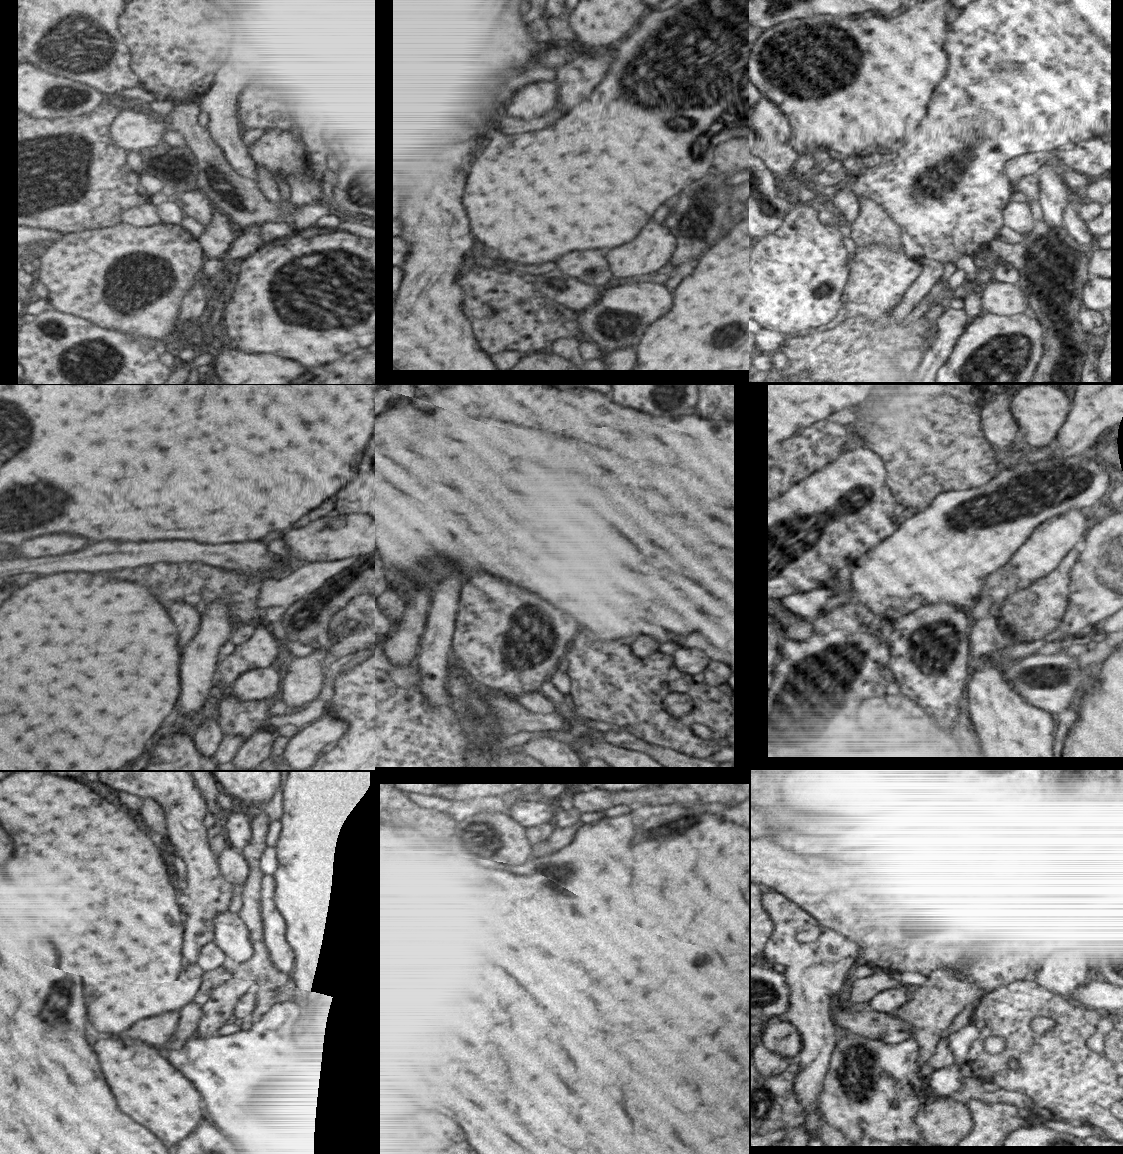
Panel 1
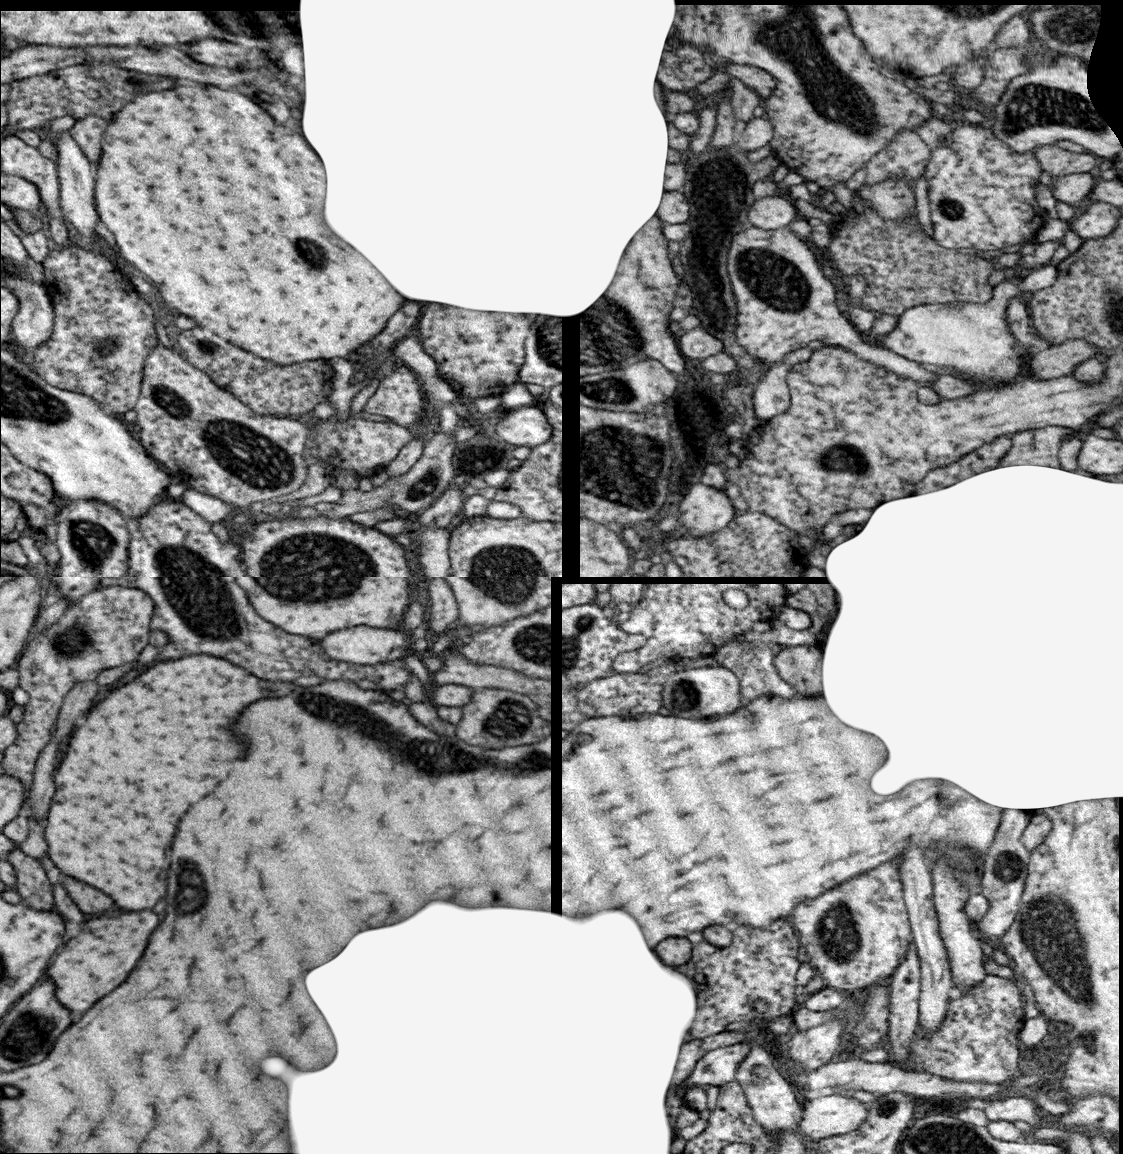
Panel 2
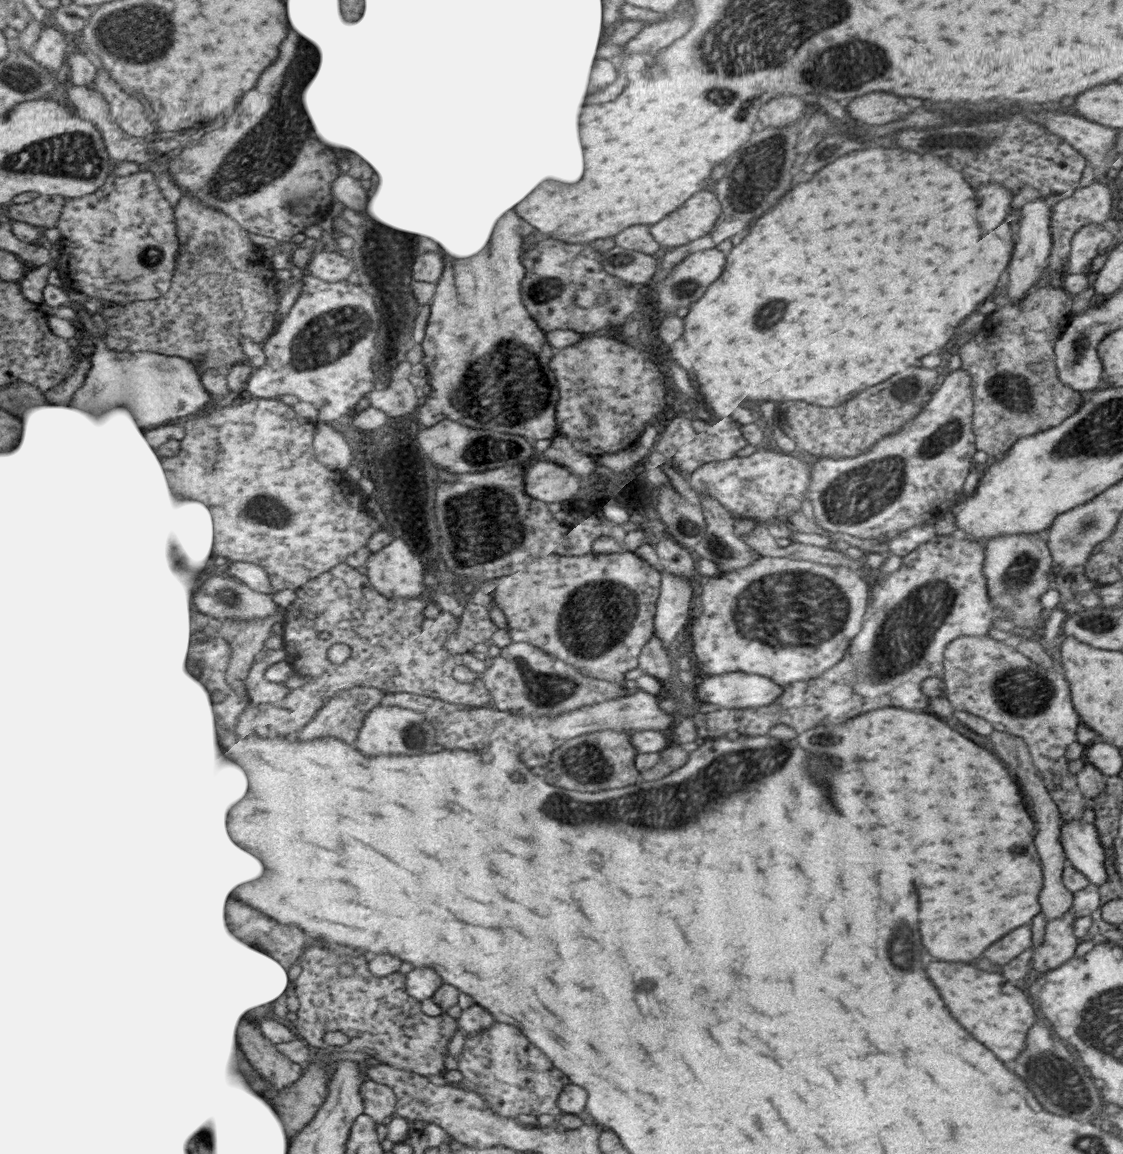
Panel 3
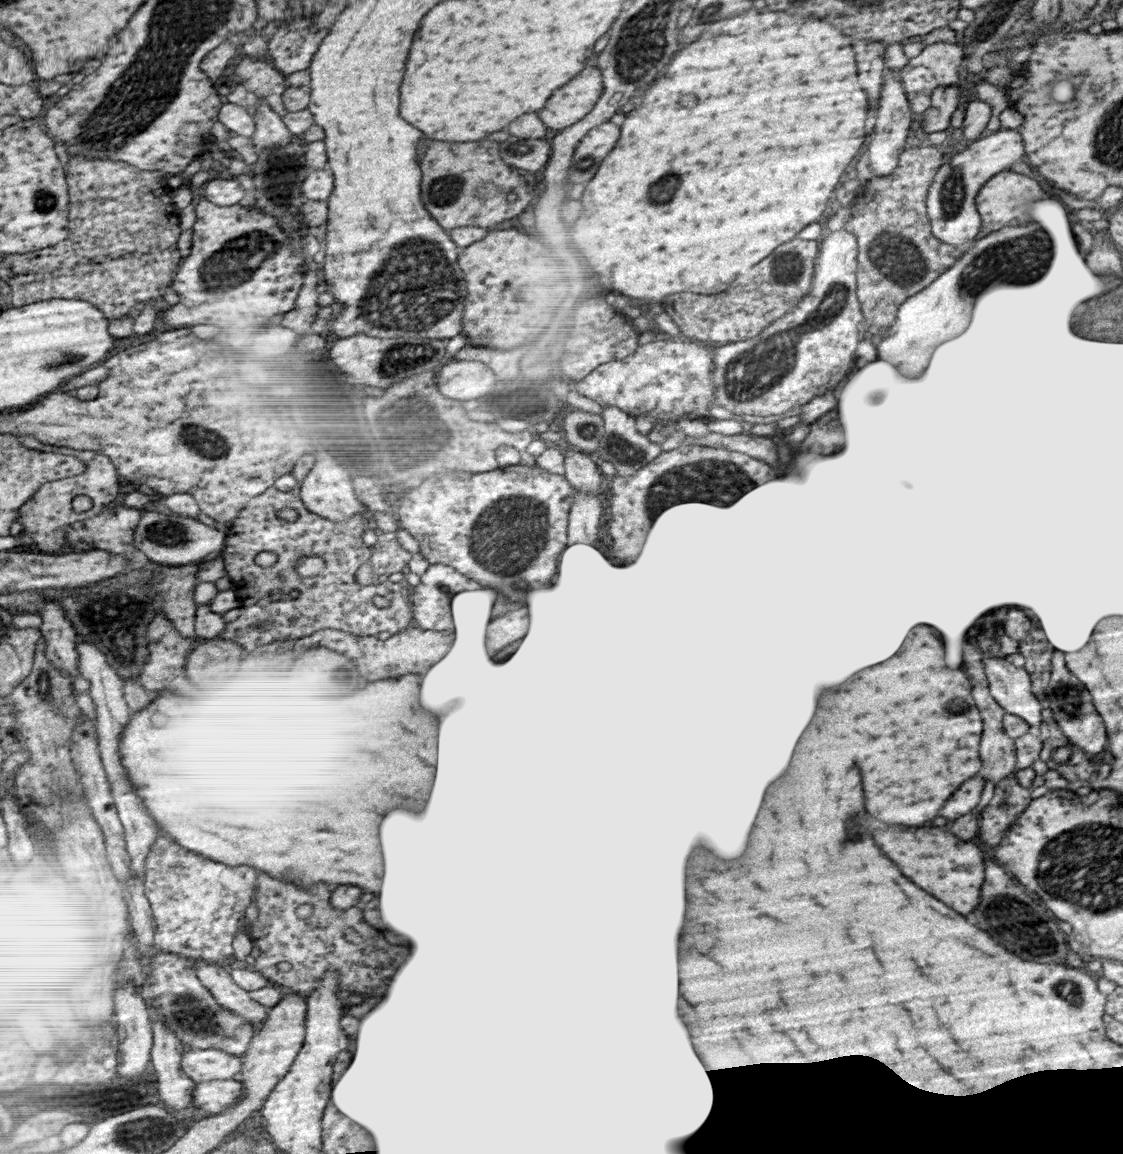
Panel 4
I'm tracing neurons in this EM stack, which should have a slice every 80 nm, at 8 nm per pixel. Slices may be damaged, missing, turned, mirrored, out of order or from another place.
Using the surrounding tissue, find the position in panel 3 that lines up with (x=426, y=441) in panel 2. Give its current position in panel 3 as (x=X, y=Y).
(x=683, y=476)

